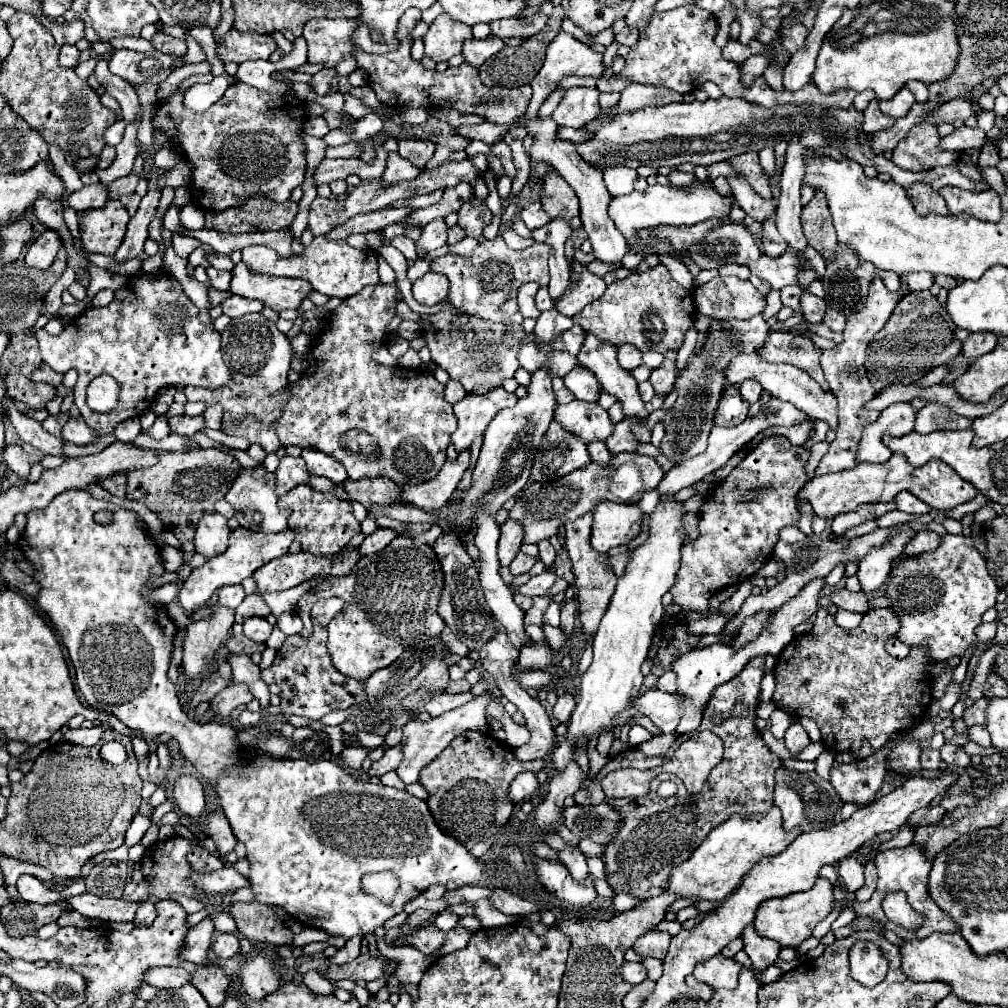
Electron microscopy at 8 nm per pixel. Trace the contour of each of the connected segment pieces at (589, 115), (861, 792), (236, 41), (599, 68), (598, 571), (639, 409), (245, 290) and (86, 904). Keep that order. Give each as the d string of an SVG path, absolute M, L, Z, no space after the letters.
M571 88L553 112L553 120L559 126L581 128L599 114L599 90L595 88Z
M895 744L883 746L879 752L871 754L867 760L859 764L835 764L831 768L831 786L841 796L843 802L853 802L859 806L867 806L869 802L875 802L875 794L881 790L883 778L889 772L887 768L887 756L893 752Z
M229 30L229 34L225 34L225 42L223 42L223 46L219 46L217 54L223 60L241 64L245 60L257 60L257 58L267 60L275 48L277 48L277 42L273 40L271 34L253 34L253 32L239 34L235 30Z
M559 32L547 46L547 56L545 56L545 62L543 62L543 68L537 72L535 80L531 82L531 88L533 88L533 98L527 106L527 112L521 116L519 122L511 124L510 129L517 128L521 122L529 122L533 118L537 118L537 112L539 112L539 106L545 102L545 98L557 88L557 84L561 82L561 78L565 76L593 76L593 78L599 78L601 72L603 72L603 64L601 64L601 58L603 54L597 54L593 52L587 44L581 44L579 40L575 40L573 36L565 34L565 32Z
M591 512L589 514L583 514L583 518L577 518L573 522L567 522L565 524L565 548L569 552L569 558L571 558L571 564L573 564L573 574L577 576L575 580L575 586L577 586L577 598L579 598L579 608L581 608L581 624L583 624L583 632L585 636L589 634L595 634L599 622L601 622L601 616L605 614L607 606L609 606L609 600L613 596L613 590L615 590L615 584L617 584L617 578L613 576L611 568L609 568L609 558L607 554L599 554L597 550L591 548L589 544L589 536L591 536Z
M587 334L577 360L595 374L595 378L599 380L605 392L613 394L617 400L623 402L625 418L633 418L633 416L647 418L649 412L637 392L635 378L629 372L621 370L615 356L617 356L617 346L599 340L593 334Z
M239 262L231 274L233 274L229 288L231 294L259 300L265 306L273 308L275 312L287 308L299 308L301 300L307 298L307 292L311 290L311 286L305 280L253 274L247 270L243 262Z
M79 894L67 898L73 910L77 910L81 916L97 918L103 922L133 922L133 914L137 910L137 902L127 900L113 900L113 898L101 898L93 894Z

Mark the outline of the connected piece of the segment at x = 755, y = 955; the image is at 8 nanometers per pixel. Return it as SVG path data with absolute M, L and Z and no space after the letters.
M749 924L749 926L743 930L741 938L743 938L743 944L745 944L745 952L747 952L747 956L751 958L755 970L765 970L767 966L775 964L777 954L779 954L779 950L781 950L781 946L779 946L777 942L757 936L753 924Z

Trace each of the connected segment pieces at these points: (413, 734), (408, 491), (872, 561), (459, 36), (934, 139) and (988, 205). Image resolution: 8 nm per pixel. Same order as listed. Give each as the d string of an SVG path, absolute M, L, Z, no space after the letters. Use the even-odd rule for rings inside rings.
M485 690L483 694L475 696L473 700L469 700L465 706L459 706L457 710L449 710L437 718L431 718L429 722L421 722L421 720L409 720L405 726L403 726L403 762L399 764L397 768L397 774L399 778L407 784L413 784L419 780L419 772L423 766L427 766L431 760L435 760L435 756L439 756L449 744L453 738L457 738L459 734L465 734L469 730L473 732L481 732L485 734L489 730L487 726L487 720L485 720L485 712L487 712L487 706L497 698L491 690Z
M469 450L461 452L455 460L445 460L443 468L433 480L427 480L423 484L401 486L401 506L415 506L425 512L443 508L451 500L467 468L469 468Z
M899 524L899 530L889 544L883 548L873 548L859 564L857 578L861 584L861 592L875 594L883 588L883 584L889 578L891 572L891 560L897 558L903 552L903 546L913 538L913 532L905 528L905 524Z
M447 14L435 18L429 26L429 32L423 36L425 56L435 62L447 62L451 56L461 54L461 46L467 38L471 38L471 28L459 22L453 22Z
M921 122L909 130L909 134L895 146L893 164L903 170L921 172L937 166L951 166L961 160L961 152L943 150L939 146L941 136L937 134L937 126L931 122Z
M945 186L939 190L939 194L947 202L947 208L951 210L951 214L967 212L979 220L985 220L985 222L999 222L1001 220L1001 206L997 202L995 190L969 192L969 190Z

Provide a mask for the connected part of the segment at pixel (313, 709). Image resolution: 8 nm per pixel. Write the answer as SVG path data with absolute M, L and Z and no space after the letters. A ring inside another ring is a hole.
M329 598L329 600L315 602L313 636L307 640L301 636L287 636L283 646L277 650L271 670L275 674L275 684L281 688L279 708L283 716L303 716L303 718L319 720L331 710L339 710L339 708L345 710L353 704L365 702L363 682L357 678L339 674L339 670L331 664L331 656L327 650L327 624L341 608L343 608L341 598Z

